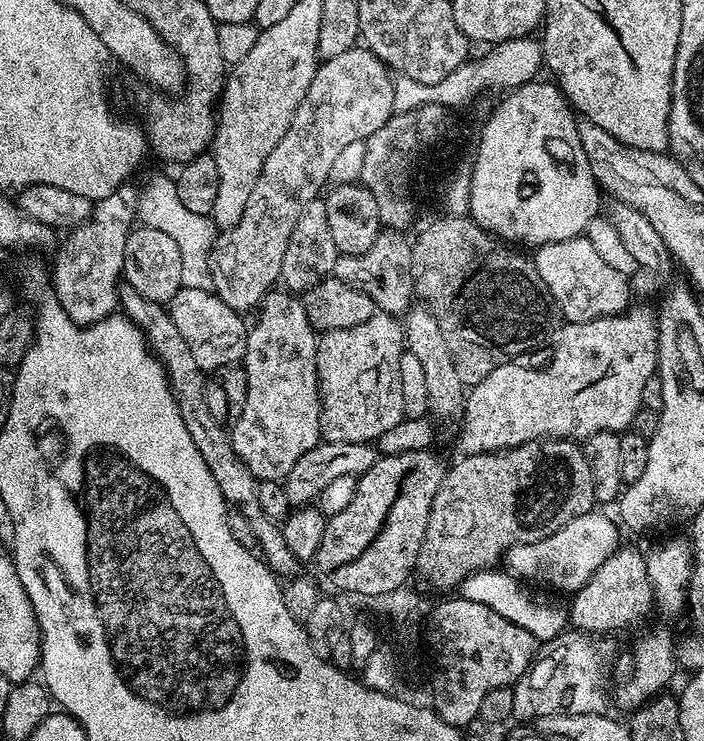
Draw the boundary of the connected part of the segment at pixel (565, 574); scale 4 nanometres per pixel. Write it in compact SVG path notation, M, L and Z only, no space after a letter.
M600 510L570 518L570 522L562 526L562 530L554 530L554 534L538 542L515 544L509 552L504 553L503 567L511 576L518 576L533 585L575 594L582 586L586 586L586 582L590 582L598 566L602 566L602 562L606 562L606 558L610 558L621 543L621 529L613 517L612 520L603 516Z

